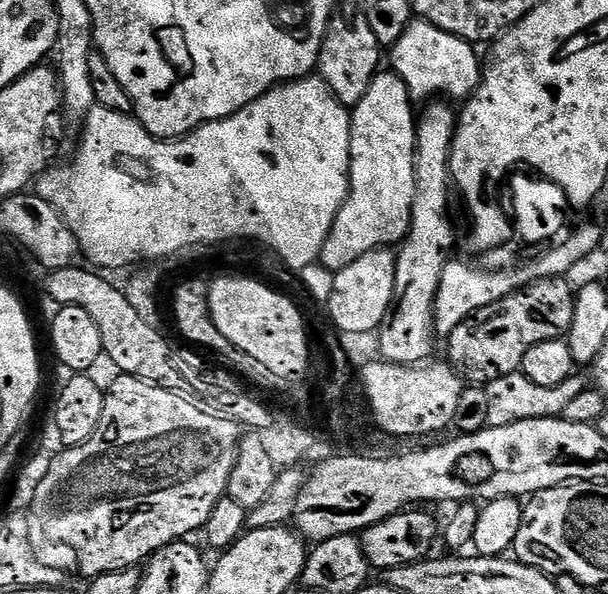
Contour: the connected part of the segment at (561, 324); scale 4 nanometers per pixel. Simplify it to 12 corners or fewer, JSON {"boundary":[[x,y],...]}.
{"boundary":[[550,276],[477,310],[446,337],[464,381],[520,371],[563,340],[576,289]]}

